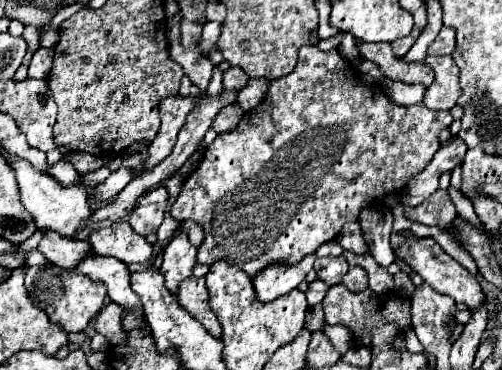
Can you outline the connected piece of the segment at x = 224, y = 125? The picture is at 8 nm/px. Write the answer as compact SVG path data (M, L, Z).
M232 104L232 106L224 108L224 110L218 114L216 122L212 122L212 128L214 128L216 132L230 132L230 130L234 130L234 128L238 126L242 114L244 114L244 110L242 110L238 104Z

